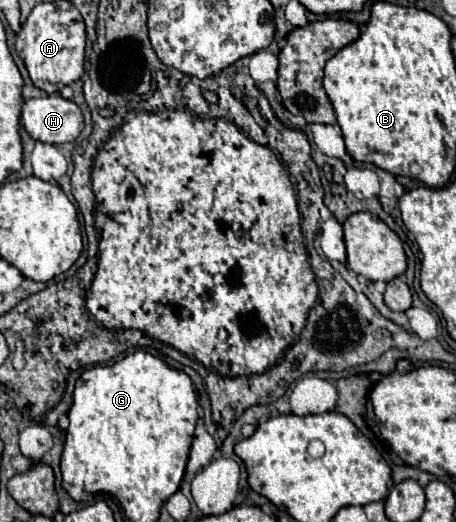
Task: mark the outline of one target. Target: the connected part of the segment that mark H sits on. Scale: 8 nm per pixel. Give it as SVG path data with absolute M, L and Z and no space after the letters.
M60 94L26 100L22 106L22 124L34 140L50 144L72 142L84 128L80 108Z

